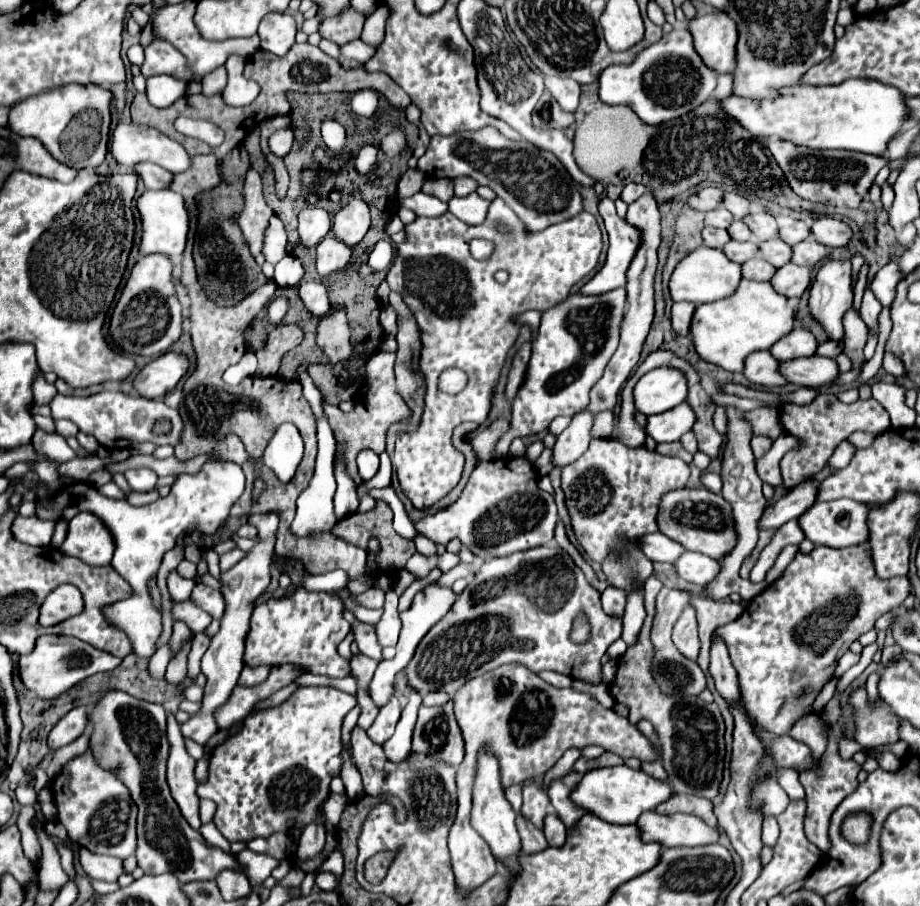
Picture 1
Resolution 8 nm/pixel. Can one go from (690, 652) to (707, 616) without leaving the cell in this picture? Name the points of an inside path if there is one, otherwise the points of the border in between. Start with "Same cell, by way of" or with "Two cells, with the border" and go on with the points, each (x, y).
Two cells, with the border (689, 605), (692, 606), (696, 613), (698, 632), (701, 642), (701, 648), (699, 651), (697, 661)

